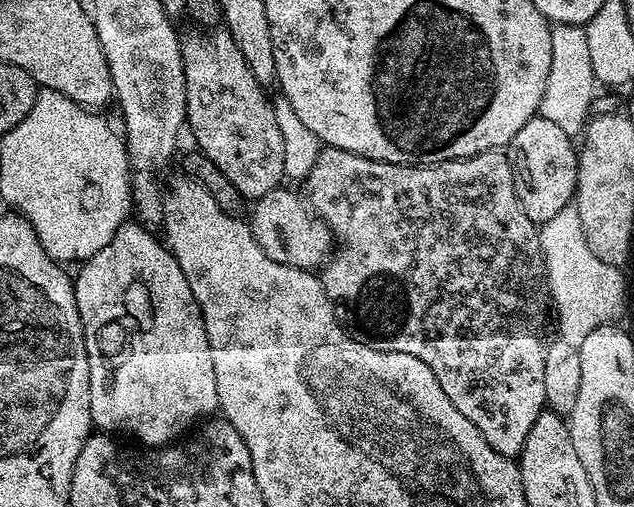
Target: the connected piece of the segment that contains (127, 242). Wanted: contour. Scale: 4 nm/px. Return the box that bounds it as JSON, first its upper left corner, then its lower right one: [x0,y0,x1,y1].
[73,221,219,448]

